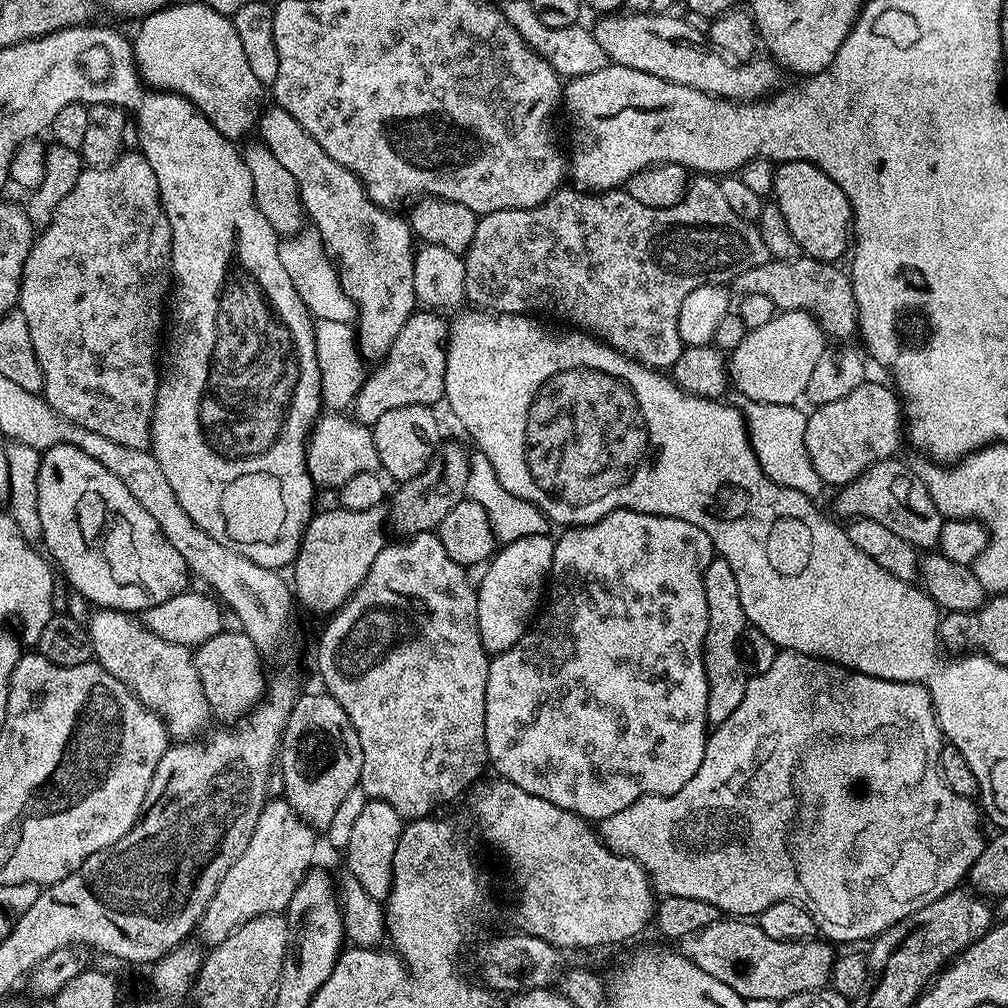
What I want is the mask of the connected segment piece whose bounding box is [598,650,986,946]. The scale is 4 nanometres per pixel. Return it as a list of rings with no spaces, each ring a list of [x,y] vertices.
[[[780,650],[777,651],[770,670],[757,672],[749,679],[746,686],[746,694],[742,694],[742,702],[738,705],[738,710],[734,710],[734,714],[730,714],[730,718],[726,718],[726,722],[715,725],[709,731],[706,750],[702,758],[702,766],[698,766],[698,774],[694,774],[694,778],[690,778],[690,782],[686,782],[686,786],[682,786],[682,790],[678,790],[672,796],[661,796],[659,794],[643,796],[638,798],[638,802],[626,806],[626,810],[618,810],[618,814],[610,814],[610,818],[599,821],[598,835],[610,851],[617,852],[619,856],[625,856],[636,862],[645,875],[648,876],[649,884],[661,897],[702,898],[702,902],[710,902],[715,908],[720,909],[721,913],[727,914],[732,918],[756,918],[759,917],[762,910],[766,910],[766,906],[774,906],[774,902],[794,900],[811,914],[819,935],[825,941],[835,942],[837,945],[839,945],[838,943],[848,944],[844,946],[855,945],[852,944],[855,940],[868,942],[879,936],[881,932],[888,931],[890,926],[902,922],[902,918],[922,910],[922,906],[930,906],[930,902],[938,902],[938,898],[942,898],[947,892],[959,889],[961,887],[960,879],[963,881],[967,877],[968,871],[974,866],[974,862],[978,862],[978,854],[982,854],[984,849],[986,835],[984,836],[983,830],[980,829],[980,820],[982,824],[981,809],[972,800],[962,798],[962,794],[954,794],[954,790],[950,790],[950,786],[946,786],[946,782],[940,776],[940,751],[943,750],[945,743],[944,734],[940,730],[940,724],[936,720],[936,711],[932,705],[932,694],[921,684],[874,678],[861,672],[852,672],[849,668],[843,668],[841,664],[831,664],[829,660],[820,660],[817,656],[807,656],[801,652]]]

